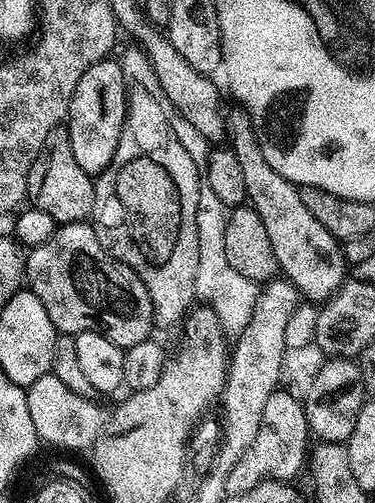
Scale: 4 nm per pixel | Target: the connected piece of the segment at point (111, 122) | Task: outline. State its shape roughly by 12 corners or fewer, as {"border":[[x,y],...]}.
{"border":[[98,61],[76,83],[72,155],[91,175],[116,155],[126,125],[126,80]]}

